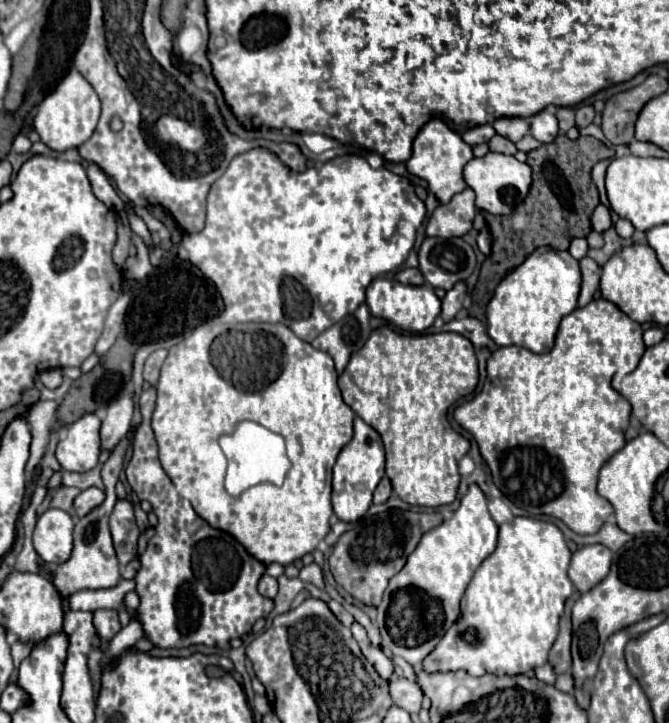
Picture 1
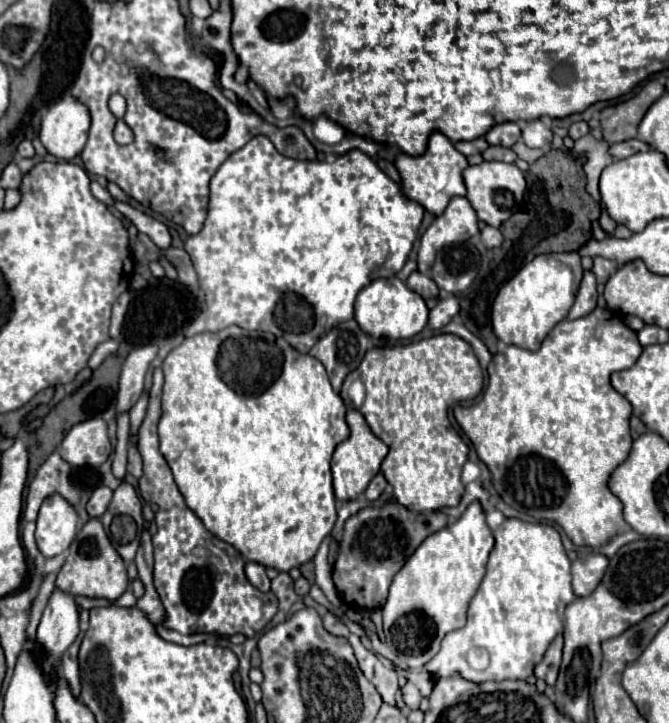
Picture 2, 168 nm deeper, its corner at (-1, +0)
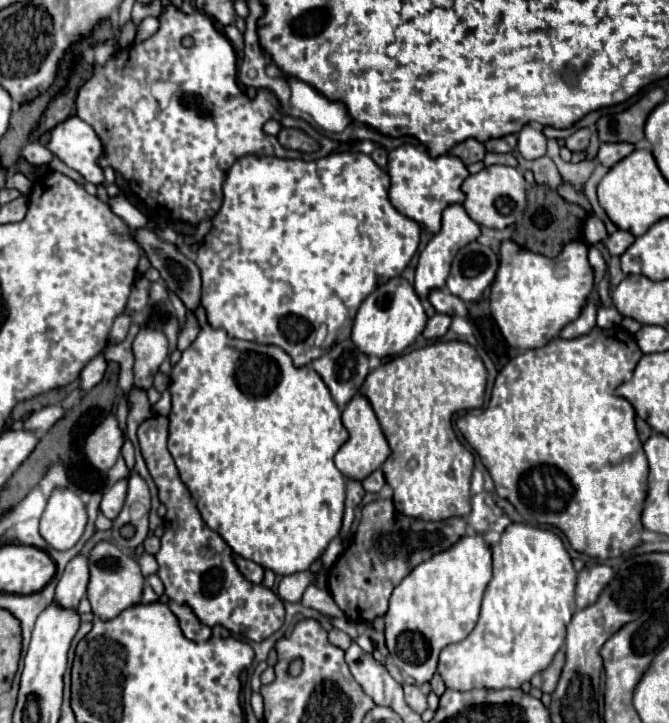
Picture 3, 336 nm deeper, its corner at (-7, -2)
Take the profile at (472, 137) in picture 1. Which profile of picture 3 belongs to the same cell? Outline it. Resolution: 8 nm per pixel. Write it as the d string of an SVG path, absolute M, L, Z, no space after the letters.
M468 139L468 141L460 143L460 145L456 145L450 153L452 153L452 155L456 155L458 159L462 159L462 163L464 163L464 165L470 165L470 163L482 161L482 159L484 159L484 155L486 155L484 145L482 145L480 141L476 141L476 139Z

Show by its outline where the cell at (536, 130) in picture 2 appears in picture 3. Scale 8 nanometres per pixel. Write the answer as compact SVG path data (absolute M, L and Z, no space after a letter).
M526 125L520 133L518 133L518 153L524 159L538 159L546 153L546 139L544 135L540 135L540 131L532 129L530 125Z

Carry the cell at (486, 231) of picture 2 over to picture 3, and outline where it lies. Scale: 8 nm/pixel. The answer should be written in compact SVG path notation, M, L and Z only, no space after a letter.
M504 240L499 250L500 269L490 291L490 311L504 339L514 349L538 349L554 339L564 325L574 321L594 289L594 271L588 263L588 247L570 241L562 253L548 259L540 253Z

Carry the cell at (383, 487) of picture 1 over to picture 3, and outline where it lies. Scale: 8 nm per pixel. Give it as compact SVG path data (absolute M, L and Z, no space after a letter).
M376 469L376 471L372 471L368 477L364 477L362 479L362 487L366 489L366 491L370 491L370 493L378 493L382 487L384 487L384 475L382 475L382 471L380 469Z

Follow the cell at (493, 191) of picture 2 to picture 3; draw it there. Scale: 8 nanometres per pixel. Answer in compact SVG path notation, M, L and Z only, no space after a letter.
M506 165L484 167L480 173L470 175L460 187L462 193L466 195L464 209L470 215L470 219L474 219L482 227L506 229L512 223L516 223L516 219L522 215L522 211L526 207L526 189L524 189L524 185L526 185L526 181L524 181L522 173L514 167L506 167Z

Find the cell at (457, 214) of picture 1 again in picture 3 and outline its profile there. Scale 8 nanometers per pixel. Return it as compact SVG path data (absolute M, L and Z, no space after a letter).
M452 205L452 207L444 209L444 213L442 213L442 229L430 239L430 243L424 247L424 251L420 253L420 259L418 259L414 289L416 289L416 293L418 293L420 299L426 299L430 295L430 291L442 289L446 285L452 259L456 257L456 253L460 251L460 247L466 247L468 243L472 243L474 239L478 239L478 235L480 235L480 225L474 223L468 217L468 213L464 211L462 205Z

